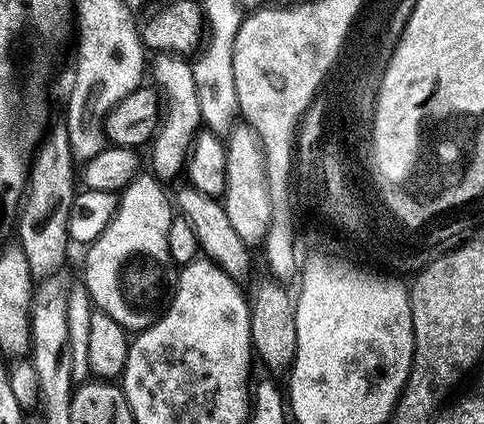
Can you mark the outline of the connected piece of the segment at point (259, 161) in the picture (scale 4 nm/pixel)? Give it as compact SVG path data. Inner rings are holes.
M245 123L231 129L226 142L227 171L225 172L225 191L223 204L231 227L244 241L260 242L269 230L270 195L266 183L265 158L254 131Z

